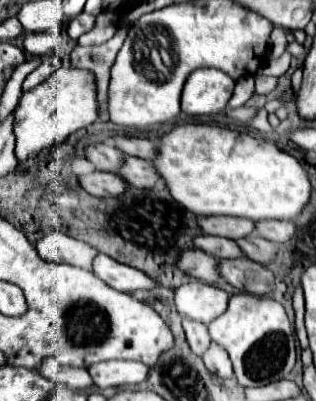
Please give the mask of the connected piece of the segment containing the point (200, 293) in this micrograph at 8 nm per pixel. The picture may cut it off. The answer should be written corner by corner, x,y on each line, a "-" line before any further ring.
200,280
188,282
174,290
176,294
176,308
182,316
198,320
198,322
212,322
220,314
226,312
230,294
214,284
204,284

